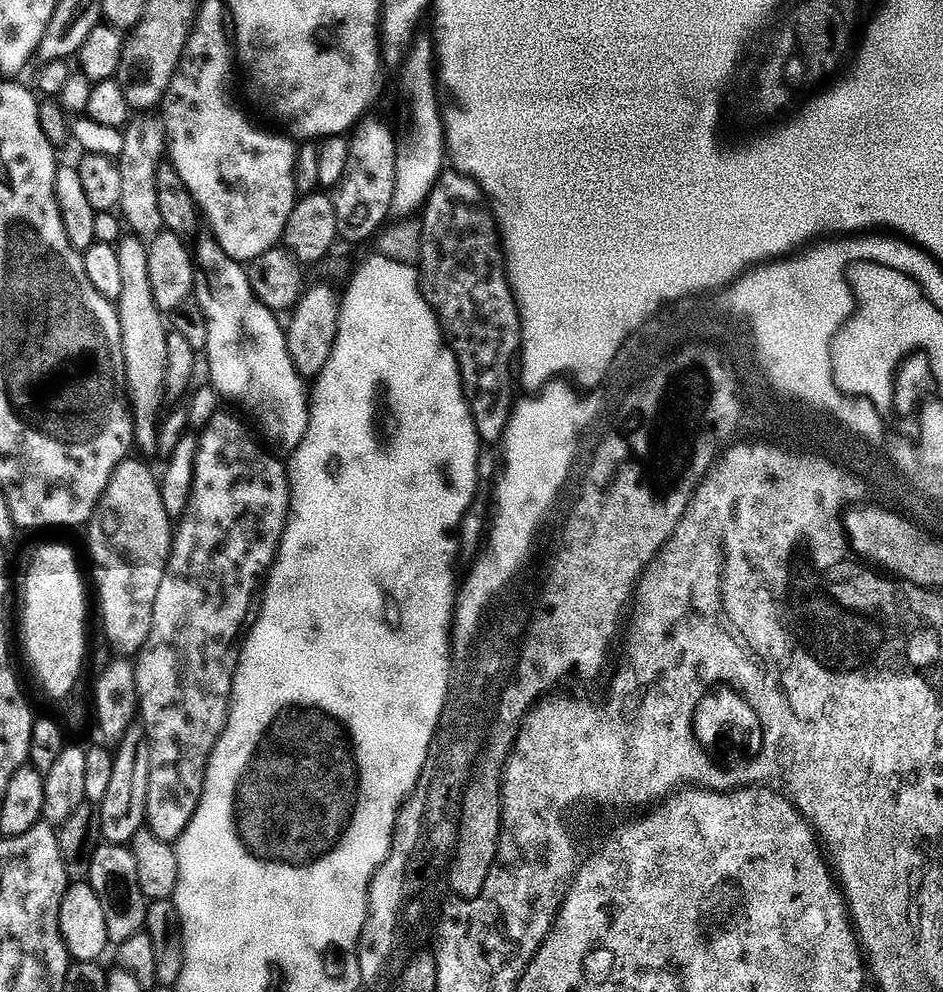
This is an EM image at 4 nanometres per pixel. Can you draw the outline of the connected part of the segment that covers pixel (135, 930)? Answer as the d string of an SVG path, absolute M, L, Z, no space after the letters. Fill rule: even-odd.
M107 842L101 845L101 848L96 846L91 849L90 859L86 864L86 883L94 890L98 903L102 905L109 945L119 946L145 931L149 900L143 896L142 886L139 885L138 862L132 848Z

